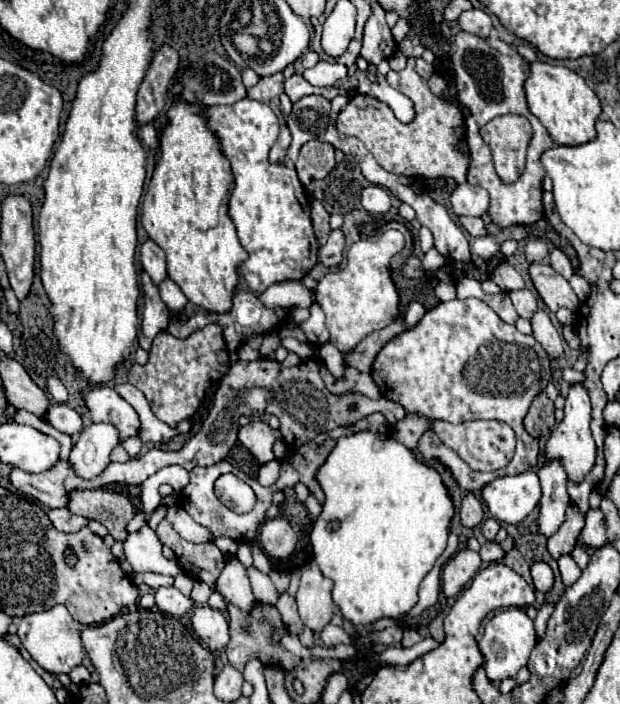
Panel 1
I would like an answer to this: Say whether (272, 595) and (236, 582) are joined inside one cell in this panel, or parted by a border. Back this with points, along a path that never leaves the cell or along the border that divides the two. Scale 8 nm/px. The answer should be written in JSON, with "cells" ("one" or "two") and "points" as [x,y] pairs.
{"cells":"two","points":[[246,567],[246,574],[247,577],[250,579],[252,592],[254,593],[257,603]]}

